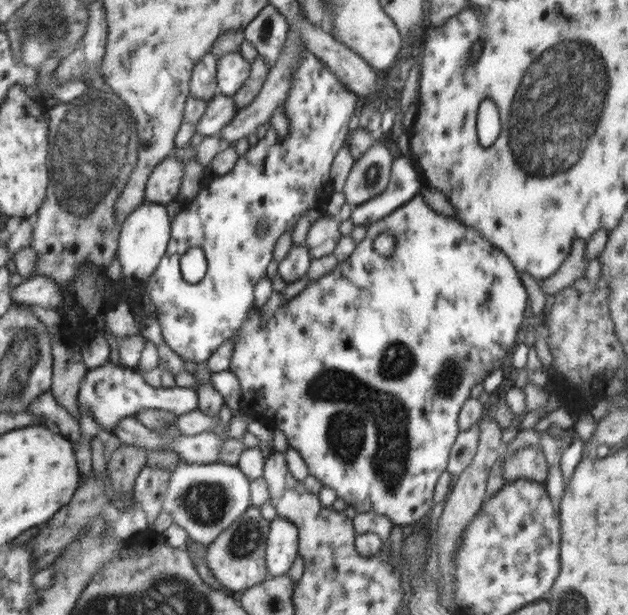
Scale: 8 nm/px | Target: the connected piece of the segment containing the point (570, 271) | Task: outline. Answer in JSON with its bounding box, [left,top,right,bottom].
[536,238,586,293]

